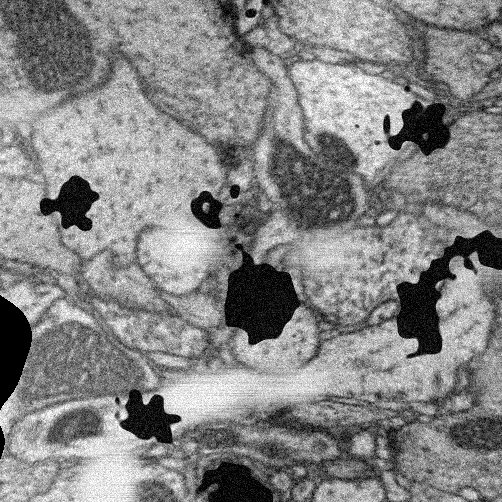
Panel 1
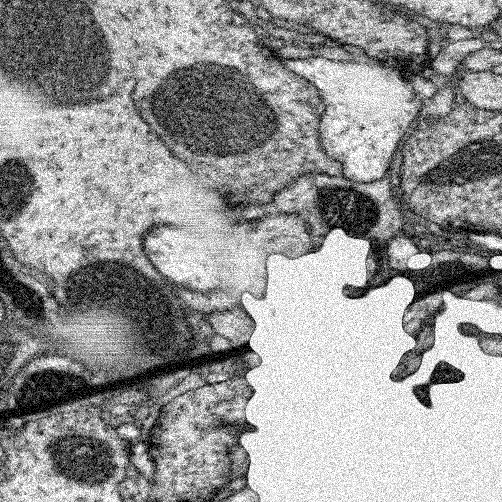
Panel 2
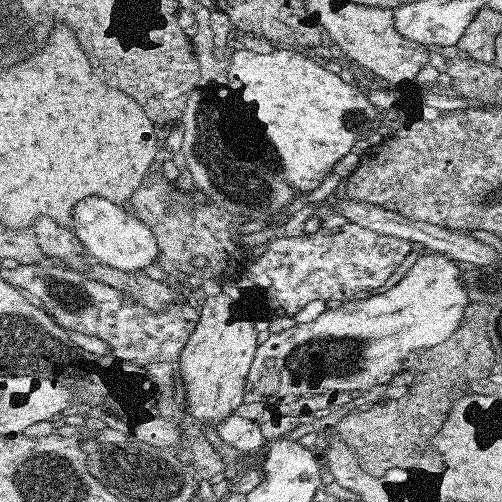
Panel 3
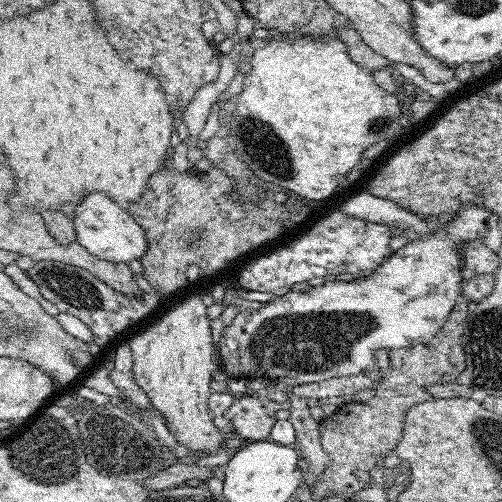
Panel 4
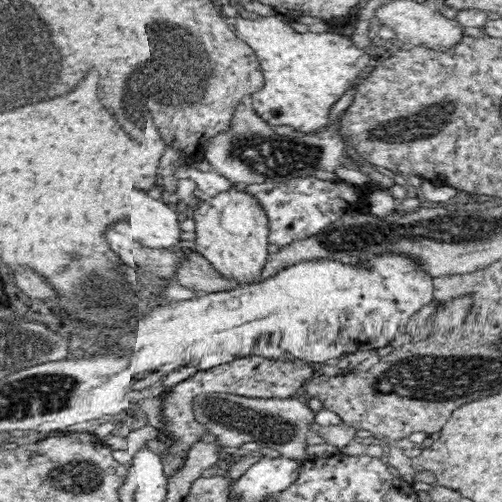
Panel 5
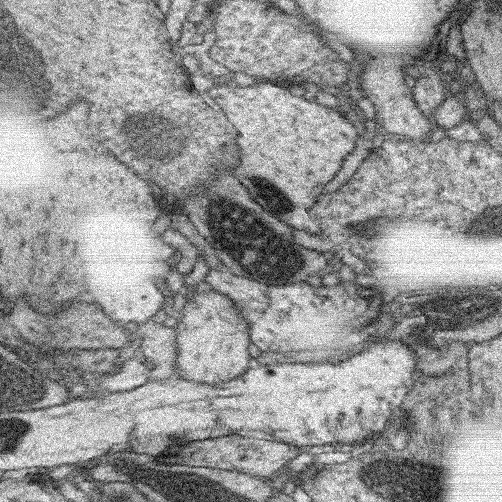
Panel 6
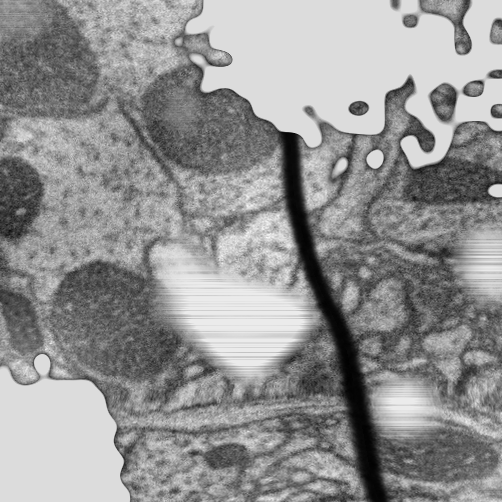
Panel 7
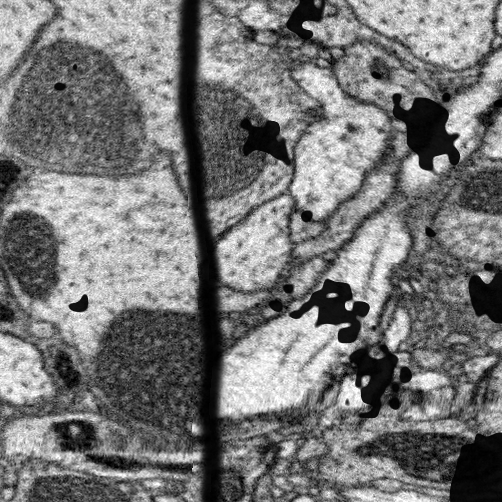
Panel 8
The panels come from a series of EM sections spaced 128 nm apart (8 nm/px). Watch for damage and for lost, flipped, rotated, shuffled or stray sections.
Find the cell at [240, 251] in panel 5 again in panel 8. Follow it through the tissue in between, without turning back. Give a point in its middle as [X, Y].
[249, 256]

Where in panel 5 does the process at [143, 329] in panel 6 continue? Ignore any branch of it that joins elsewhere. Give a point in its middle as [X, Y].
[199, 274]

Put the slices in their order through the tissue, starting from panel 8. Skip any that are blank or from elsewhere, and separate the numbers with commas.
8, 7, 2, 5, 6, 1, 3, 4

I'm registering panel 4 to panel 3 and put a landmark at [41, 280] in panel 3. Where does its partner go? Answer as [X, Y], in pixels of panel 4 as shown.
[47, 272]

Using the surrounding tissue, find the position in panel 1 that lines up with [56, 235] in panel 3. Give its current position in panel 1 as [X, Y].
[108, 256]

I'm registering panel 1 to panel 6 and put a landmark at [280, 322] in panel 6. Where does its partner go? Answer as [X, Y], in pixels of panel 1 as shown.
[351, 285]

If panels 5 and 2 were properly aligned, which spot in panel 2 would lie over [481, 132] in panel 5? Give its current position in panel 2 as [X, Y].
[499, 183]

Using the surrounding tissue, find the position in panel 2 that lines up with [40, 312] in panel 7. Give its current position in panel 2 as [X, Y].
[53, 308]

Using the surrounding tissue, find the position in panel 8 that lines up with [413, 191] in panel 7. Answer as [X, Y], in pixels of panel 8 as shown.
[445, 202]

